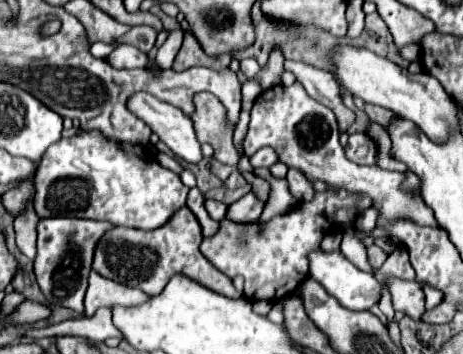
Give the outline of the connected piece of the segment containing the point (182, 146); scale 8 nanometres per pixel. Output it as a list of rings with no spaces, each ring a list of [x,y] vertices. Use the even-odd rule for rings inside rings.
[[[135,93],[129,99],[129,109],[143,119],[177,157],[185,159],[187,163],[201,163],[205,159],[193,121],[181,109],[175,115],[173,105],[157,101],[149,93]]]

